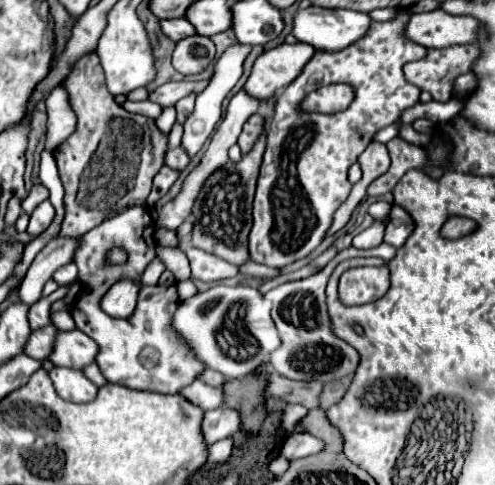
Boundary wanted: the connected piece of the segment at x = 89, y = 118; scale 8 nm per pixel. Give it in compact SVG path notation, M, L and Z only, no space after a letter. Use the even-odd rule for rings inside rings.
M89 53L73 63L67 77L61 81L65 91L69 93L71 109L77 115L77 129L53 151L53 157L59 167L61 183L65 187L65 219L61 223L61 237L79 237L89 229L101 225L101 221L123 213L125 209L145 203L151 181L163 165L163 157L167 151L167 135L159 135L161 131L155 127L155 121L143 115L125 113L123 107L115 103L109 91L105 91L105 75L95 53ZM107 135L107 199L95 199L95 211L101 215L89 215L91 209L85 209L77 201L79 177L87 167L91 155L97 151L101 139ZM155 143L163 143L163 153L155 149ZM81 151L85 151L81 155ZM87 159L87 161L81 161ZM127 193L131 193L131 201L121 201Z

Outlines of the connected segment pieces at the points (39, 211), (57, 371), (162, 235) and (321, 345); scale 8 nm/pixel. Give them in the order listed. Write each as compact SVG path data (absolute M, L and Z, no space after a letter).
M47 199L47 201L39 203L39 205L35 207L33 215L31 215L31 221L29 221L27 233L29 233L29 235L39 235L39 233L43 233L43 231L51 225L53 217L55 217L55 209L53 209L51 201Z
M53 367L49 371L49 377L65 401L73 403L87 403L93 401L97 395L97 387L77 369L65 369L65 367Z
M157 229L155 237L157 237L159 245L165 245L165 247L177 247L179 245L175 231L169 231L169 229Z
M381 243L373 249L355 249L355 247L347 247L343 251L339 251L325 269L321 269L319 273L301 279L301 281L291 281L291 283L283 283L275 289L271 289L269 293L265 293L265 297L271 301L271 317L273 323L277 327L277 333L281 337L281 347L277 351L271 353L269 361L273 365L273 369L287 377L287 379L297 379L297 381L311 381L317 379L321 383L329 383L335 379L341 379L345 375L355 373L357 365L359 365L359 355L357 351L347 345L345 341L337 339L331 333L329 327L329 315L327 315L327 305L325 305L325 285L329 275L333 273L333 269L337 267L337 263L351 259L351 257L381 257L383 261L391 261L395 257L395 247Z

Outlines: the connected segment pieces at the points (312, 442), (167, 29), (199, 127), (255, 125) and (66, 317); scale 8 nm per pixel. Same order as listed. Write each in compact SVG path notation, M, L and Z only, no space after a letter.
M297 422L293 429L293 435L285 441L283 449L281 449L281 455L285 455L287 459L299 459L299 457L305 457L305 455L313 455L317 451L321 451L321 439L313 437L313 435L307 435L301 423Z
M163 19L161 21L161 31L173 41L179 41L179 39L195 33L193 25L187 19Z
M229 45L223 55L215 61L215 67L213 67L213 75L207 83L207 87L197 95L197 103L195 103L195 111L189 115L189 119L185 121L185 133L183 133L183 139L181 139L181 149L189 155L189 159L193 159L201 147L205 145L205 141L209 139L209 135L213 133L215 129L215 123L221 119L221 105L223 105L223 99L227 97L227 93L233 89L233 85L239 81L241 73L243 73L243 61L247 59L251 47L249 45Z
M255 113L245 125L243 125L243 131L239 135L239 147L243 153L249 153L249 149L253 147L253 143L257 141L259 133L263 131L263 117L259 113Z
M55 311L55 313L49 315L49 319L57 329L75 329L73 319L71 319L71 315L67 311Z

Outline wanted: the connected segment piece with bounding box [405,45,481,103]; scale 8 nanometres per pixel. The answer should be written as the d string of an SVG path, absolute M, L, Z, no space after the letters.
M453 45L443 49L429 47L421 61L405 65L405 77L419 89L429 91L433 101L445 103L451 99L455 79L471 71L479 55L479 45Z

